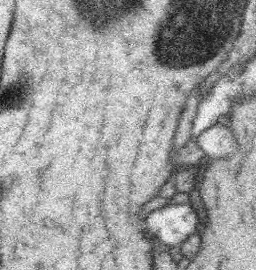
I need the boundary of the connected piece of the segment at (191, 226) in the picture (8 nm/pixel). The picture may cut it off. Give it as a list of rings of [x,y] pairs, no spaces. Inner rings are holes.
[[[189,202],[165,205],[156,209],[144,219],[146,232],[152,238],[173,247],[187,240],[188,236],[197,232],[201,224]]]

